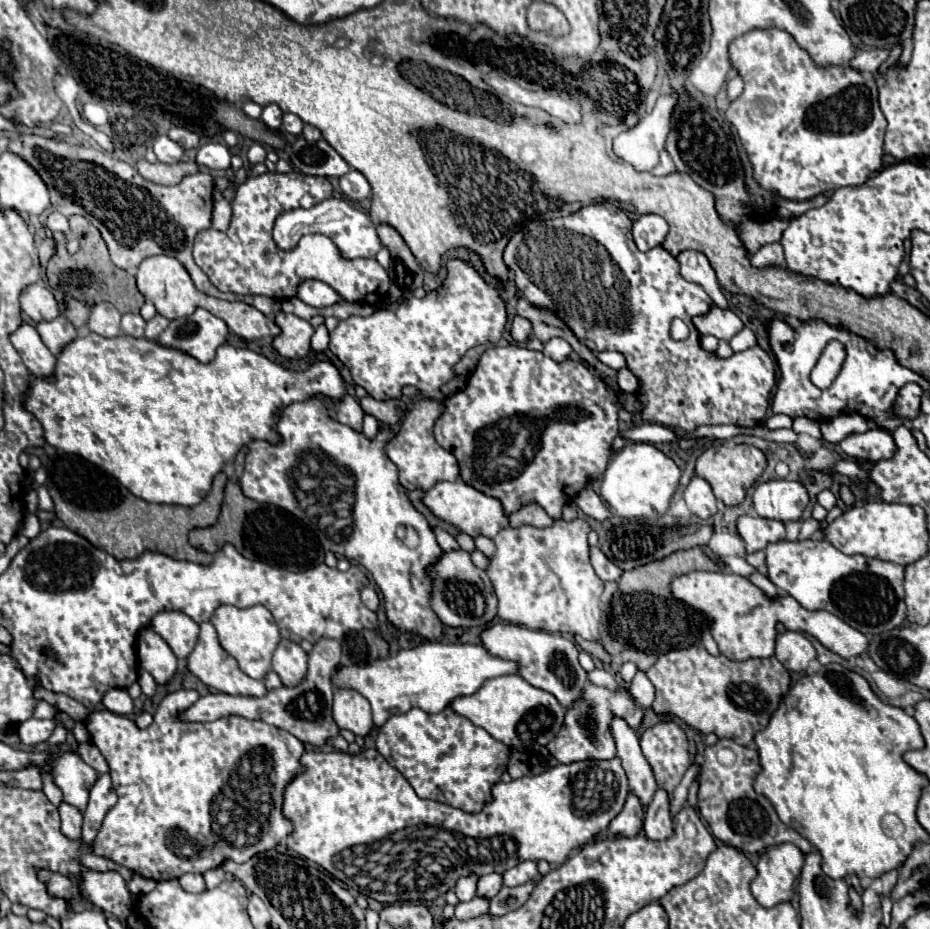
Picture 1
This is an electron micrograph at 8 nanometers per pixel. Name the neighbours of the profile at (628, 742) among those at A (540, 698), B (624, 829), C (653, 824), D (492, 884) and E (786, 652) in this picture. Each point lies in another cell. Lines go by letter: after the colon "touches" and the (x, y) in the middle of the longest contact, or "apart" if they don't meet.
A: apart
B: touches (636, 797)
C: touches (652, 797)
D: apart
E: apart

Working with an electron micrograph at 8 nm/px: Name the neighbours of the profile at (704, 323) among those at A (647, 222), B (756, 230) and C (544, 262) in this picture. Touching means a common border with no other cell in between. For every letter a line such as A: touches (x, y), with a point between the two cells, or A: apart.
A: apart
B: apart
C: touches (693, 324)

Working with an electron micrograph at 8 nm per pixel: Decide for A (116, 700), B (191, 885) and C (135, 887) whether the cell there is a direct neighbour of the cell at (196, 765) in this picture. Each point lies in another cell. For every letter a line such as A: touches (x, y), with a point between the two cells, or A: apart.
A: touches (116, 713)
B: touches (190, 872)
C: touches (146, 877)

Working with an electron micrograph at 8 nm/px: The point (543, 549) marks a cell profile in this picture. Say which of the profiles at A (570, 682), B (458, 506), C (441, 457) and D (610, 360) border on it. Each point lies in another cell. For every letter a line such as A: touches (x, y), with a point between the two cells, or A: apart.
A: touches (523, 625)
B: touches (499, 531)
C: apart
D: apart

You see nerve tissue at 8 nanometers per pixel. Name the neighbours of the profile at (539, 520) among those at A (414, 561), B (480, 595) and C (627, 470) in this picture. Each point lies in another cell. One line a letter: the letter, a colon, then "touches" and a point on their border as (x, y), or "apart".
A: apart
B: apart
C: apart

